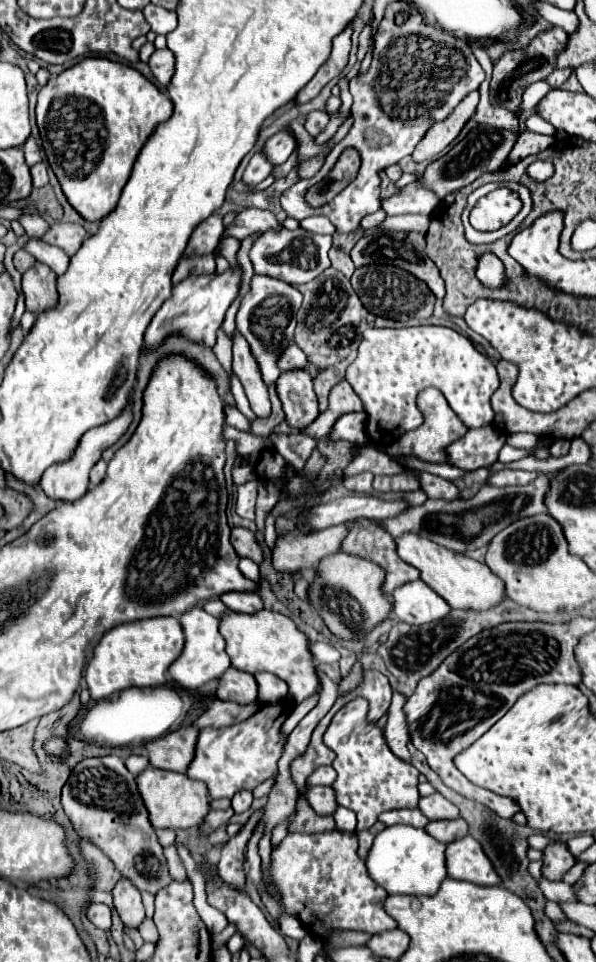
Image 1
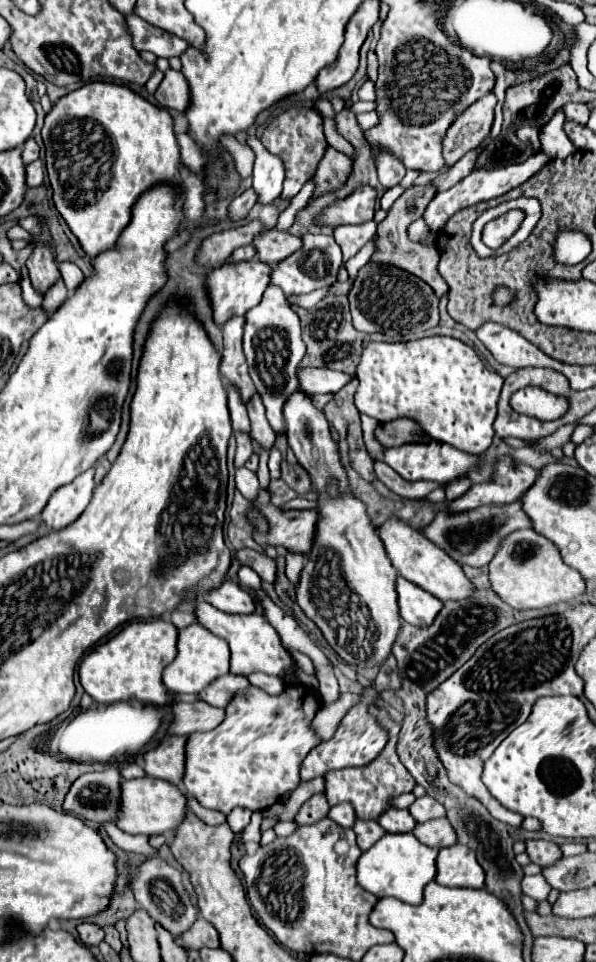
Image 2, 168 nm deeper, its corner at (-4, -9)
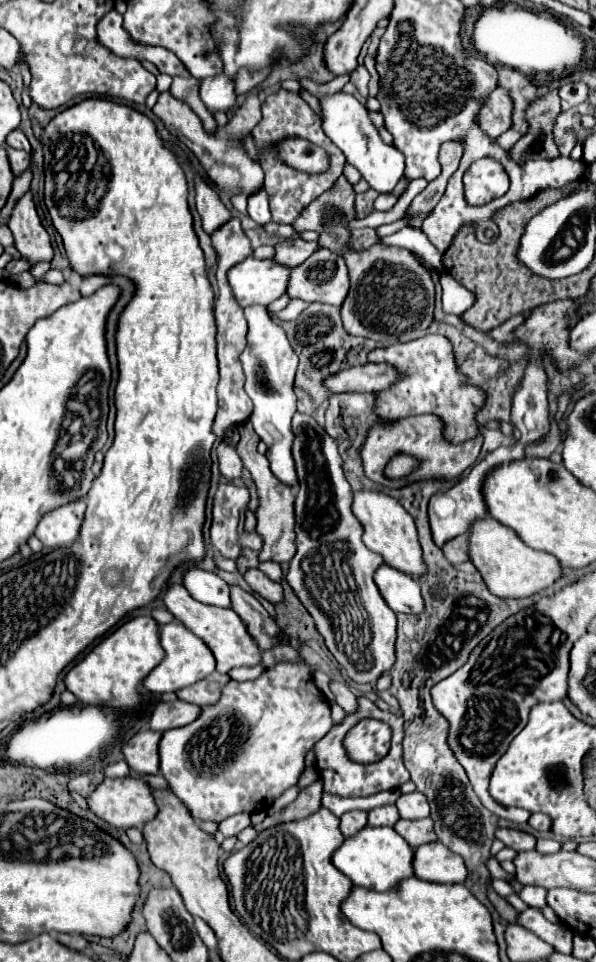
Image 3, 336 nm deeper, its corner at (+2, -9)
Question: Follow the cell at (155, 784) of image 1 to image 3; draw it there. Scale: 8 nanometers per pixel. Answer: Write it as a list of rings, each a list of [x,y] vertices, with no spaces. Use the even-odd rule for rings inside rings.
[[[104,778],[98,786],[96,792],[92,792],[92,796],[86,798],[90,812],[94,812],[98,818],[106,820],[108,824],[116,826],[116,828],[132,828],[132,826],[142,826],[148,820],[152,820],[156,816],[156,802],[152,796],[152,788],[142,782],[140,778]]]

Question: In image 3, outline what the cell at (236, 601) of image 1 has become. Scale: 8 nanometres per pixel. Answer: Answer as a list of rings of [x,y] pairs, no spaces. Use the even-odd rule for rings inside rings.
[[[192,566],[184,572],[182,584],[202,604],[212,604],[222,608],[230,606],[230,586],[214,572]]]

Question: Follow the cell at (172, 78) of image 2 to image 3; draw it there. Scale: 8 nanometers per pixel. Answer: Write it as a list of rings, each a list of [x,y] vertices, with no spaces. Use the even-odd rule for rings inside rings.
[[[170,92],[160,94],[158,104],[154,106],[154,114],[164,122],[166,130],[178,138],[202,164],[206,170],[206,176],[210,182],[214,182],[218,188],[228,192],[230,196],[234,194],[246,194],[252,196],[252,192],[258,192],[264,188],[264,172],[258,162],[250,160],[244,156],[242,144],[236,144],[236,140],[242,140],[244,134],[248,134],[258,122],[260,122],[260,100],[256,94],[250,94],[242,106],[236,108],[232,118],[228,120],[226,126],[218,126],[214,132],[206,132],[202,126],[202,120],[188,108],[188,104],[176,100]]]

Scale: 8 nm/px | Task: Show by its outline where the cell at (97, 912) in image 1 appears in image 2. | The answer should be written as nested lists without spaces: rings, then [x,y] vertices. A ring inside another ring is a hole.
[[[80,922],[78,934],[84,944],[100,944],[104,940],[104,928],[98,924],[92,924],[92,922]]]

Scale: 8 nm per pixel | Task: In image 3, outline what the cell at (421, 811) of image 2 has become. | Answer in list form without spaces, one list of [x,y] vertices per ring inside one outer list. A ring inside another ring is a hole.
[[[410,792],[410,794],[402,794],[396,800],[396,808],[400,812],[400,818],[404,820],[416,820],[416,818],[426,818],[430,816],[430,806],[424,794],[420,792]]]

